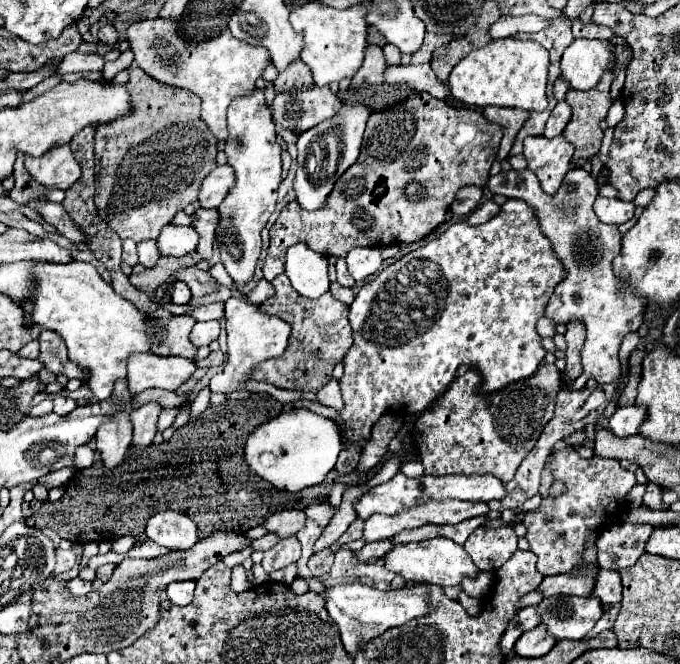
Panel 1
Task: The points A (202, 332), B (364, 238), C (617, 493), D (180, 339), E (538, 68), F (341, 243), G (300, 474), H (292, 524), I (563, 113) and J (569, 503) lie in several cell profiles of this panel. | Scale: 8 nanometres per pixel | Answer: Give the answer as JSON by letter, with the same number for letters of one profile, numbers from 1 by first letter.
{"A":1,"B":2,"C":3,"D":4,"E":5,"F":2,"G":6,"H":7,"I":8,"J":3}

